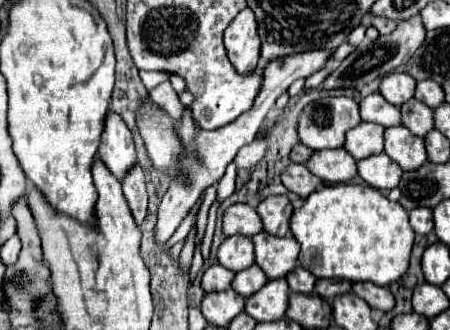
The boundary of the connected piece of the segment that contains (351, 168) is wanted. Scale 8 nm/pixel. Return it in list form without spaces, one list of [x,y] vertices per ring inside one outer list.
[[[343,147],[321,149],[309,157],[307,169],[325,183],[341,183],[357,175],[357,161]]]

